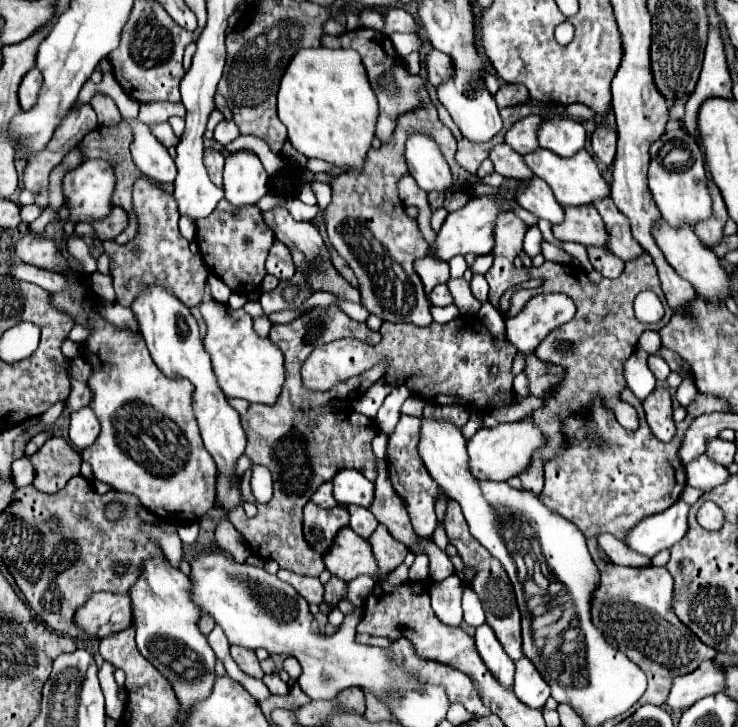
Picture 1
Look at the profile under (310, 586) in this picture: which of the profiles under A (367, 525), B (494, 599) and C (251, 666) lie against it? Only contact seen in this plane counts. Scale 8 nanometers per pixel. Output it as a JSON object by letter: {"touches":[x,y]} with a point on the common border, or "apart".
{"A":"apart","B":"apart","C":"apart"}

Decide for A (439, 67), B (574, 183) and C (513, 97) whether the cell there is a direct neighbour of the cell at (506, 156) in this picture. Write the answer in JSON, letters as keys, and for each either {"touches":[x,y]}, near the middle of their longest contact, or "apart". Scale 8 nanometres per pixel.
{"A":"apart","B":{"touches":[527,165]},"C":"apart"}

